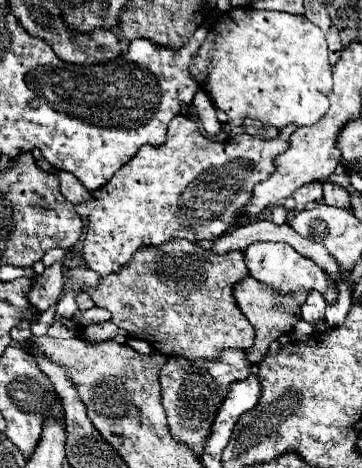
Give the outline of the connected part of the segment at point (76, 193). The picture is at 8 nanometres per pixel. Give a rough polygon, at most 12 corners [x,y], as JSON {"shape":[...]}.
{"shape":[[67,172],[59,176],[61,194],[73,202],[93,200],[91,192]]}

